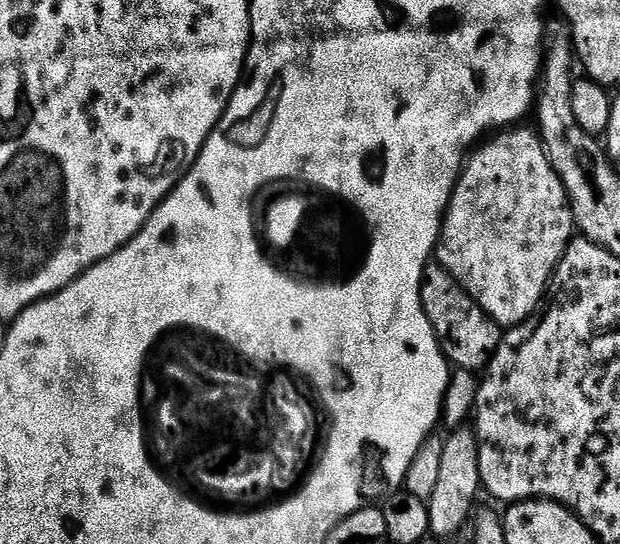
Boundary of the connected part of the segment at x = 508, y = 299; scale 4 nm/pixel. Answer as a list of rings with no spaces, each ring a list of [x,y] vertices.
[[[526,126],[495,134],[491,143],[483,142],[467,158],[446,206],[436,248],[437,266],[443,267],[503,329],[523,323],[538,308],[576,231],[564,185],[548,161],[537,130]]]

